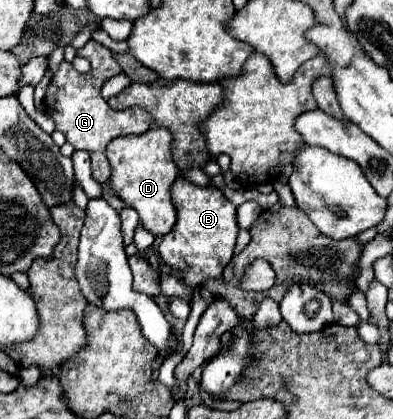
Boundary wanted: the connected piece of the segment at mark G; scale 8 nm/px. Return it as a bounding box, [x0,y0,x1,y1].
[44,41,152,183]

